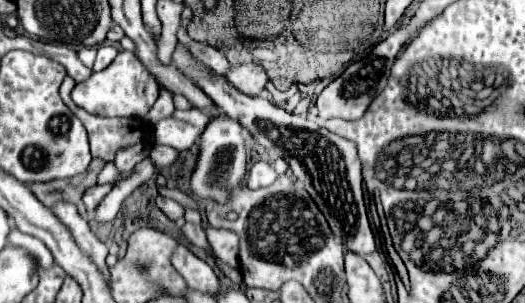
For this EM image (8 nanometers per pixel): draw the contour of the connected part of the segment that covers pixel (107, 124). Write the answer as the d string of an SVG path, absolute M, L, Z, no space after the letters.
M67 76L61 84L61 98L69 106L69 110L83 122L89 134L89 144L91 144L91 154L95 158L103 158L111 162L115 158L115 152L131 146L131 144L143 144L145 134L147 140L151 140L151 124L145 124L141 120L141 130L139 130L139 120L137 118L103 118L85 112L83 108L77 108L71 102L71 88L75 82Z

